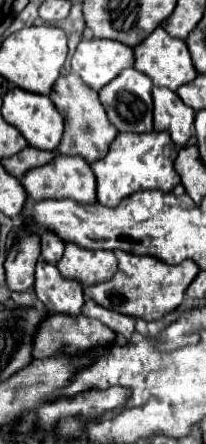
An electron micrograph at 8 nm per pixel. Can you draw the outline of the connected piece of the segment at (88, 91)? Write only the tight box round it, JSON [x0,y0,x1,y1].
[49,73,117,163]

